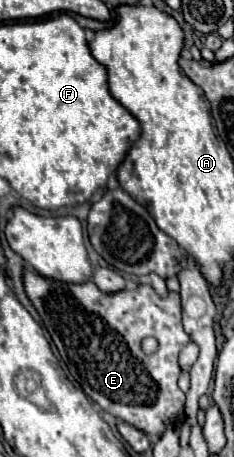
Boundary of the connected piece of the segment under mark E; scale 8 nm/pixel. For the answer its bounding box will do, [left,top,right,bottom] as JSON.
[23,270,191,438]

